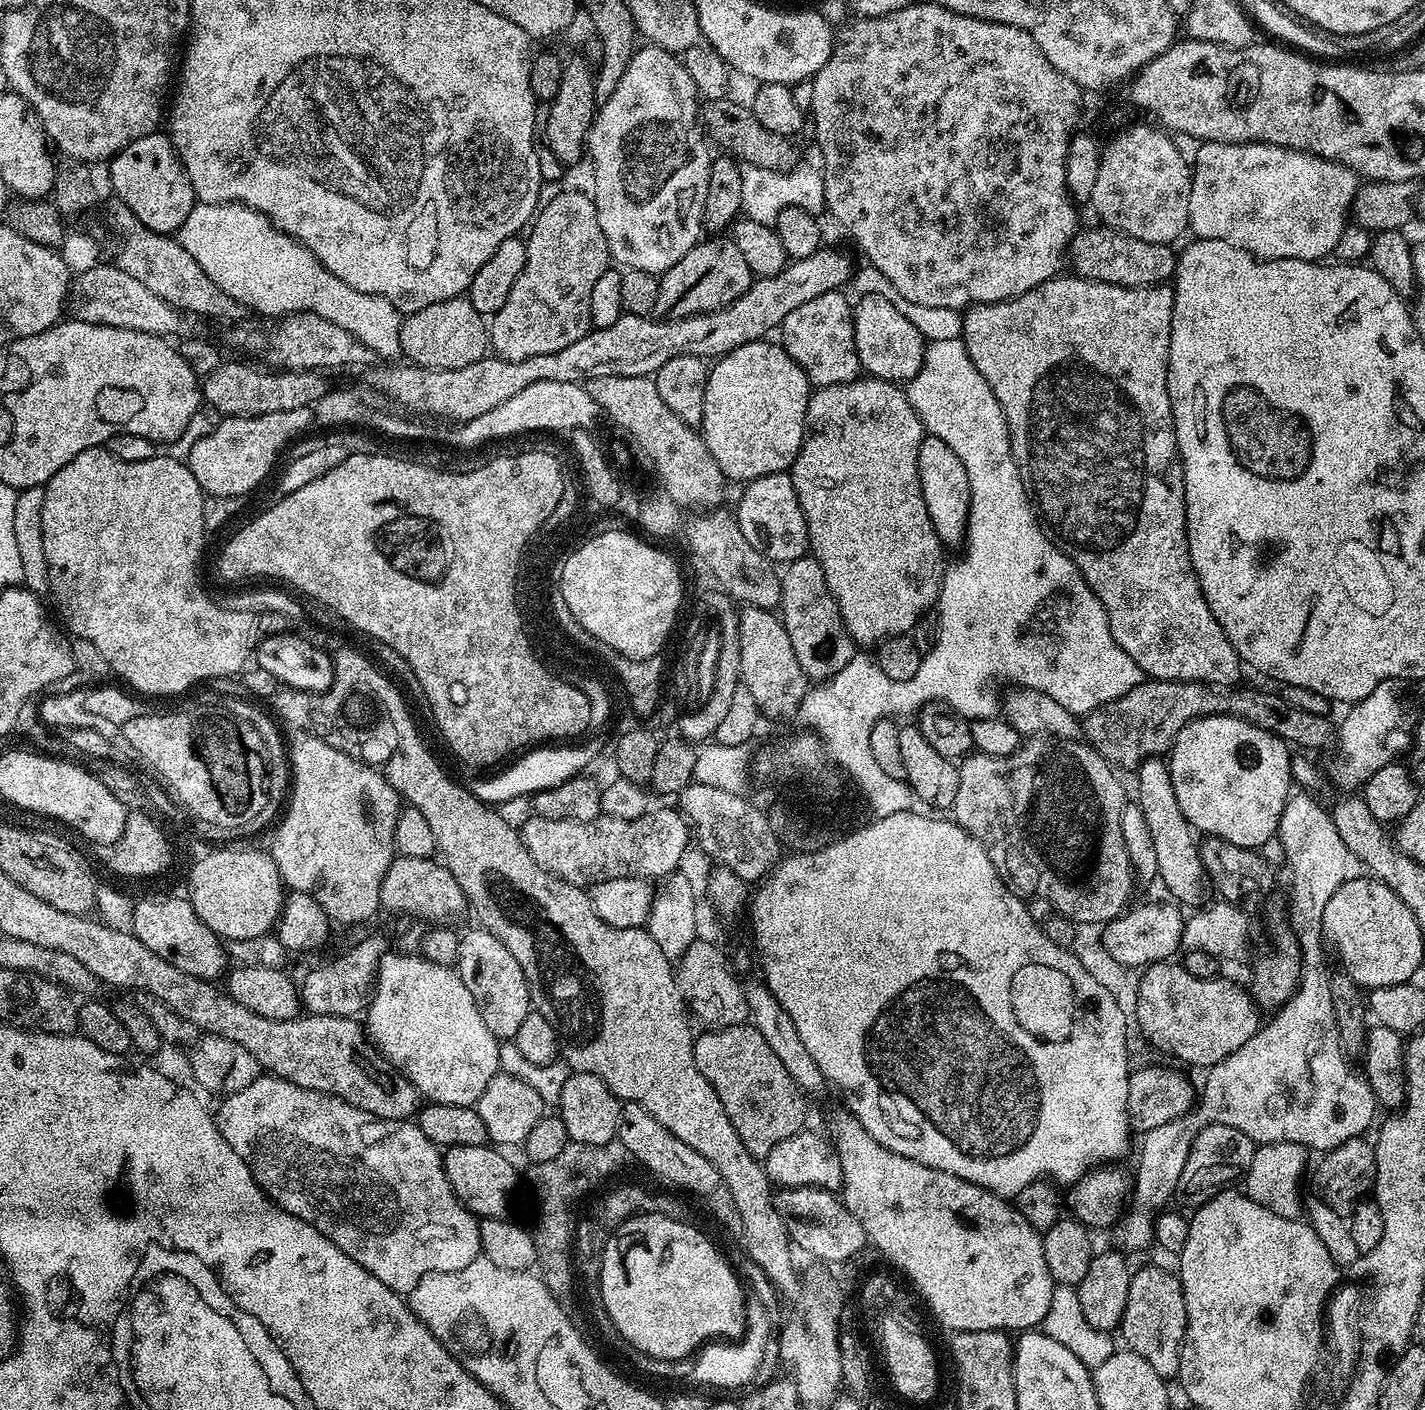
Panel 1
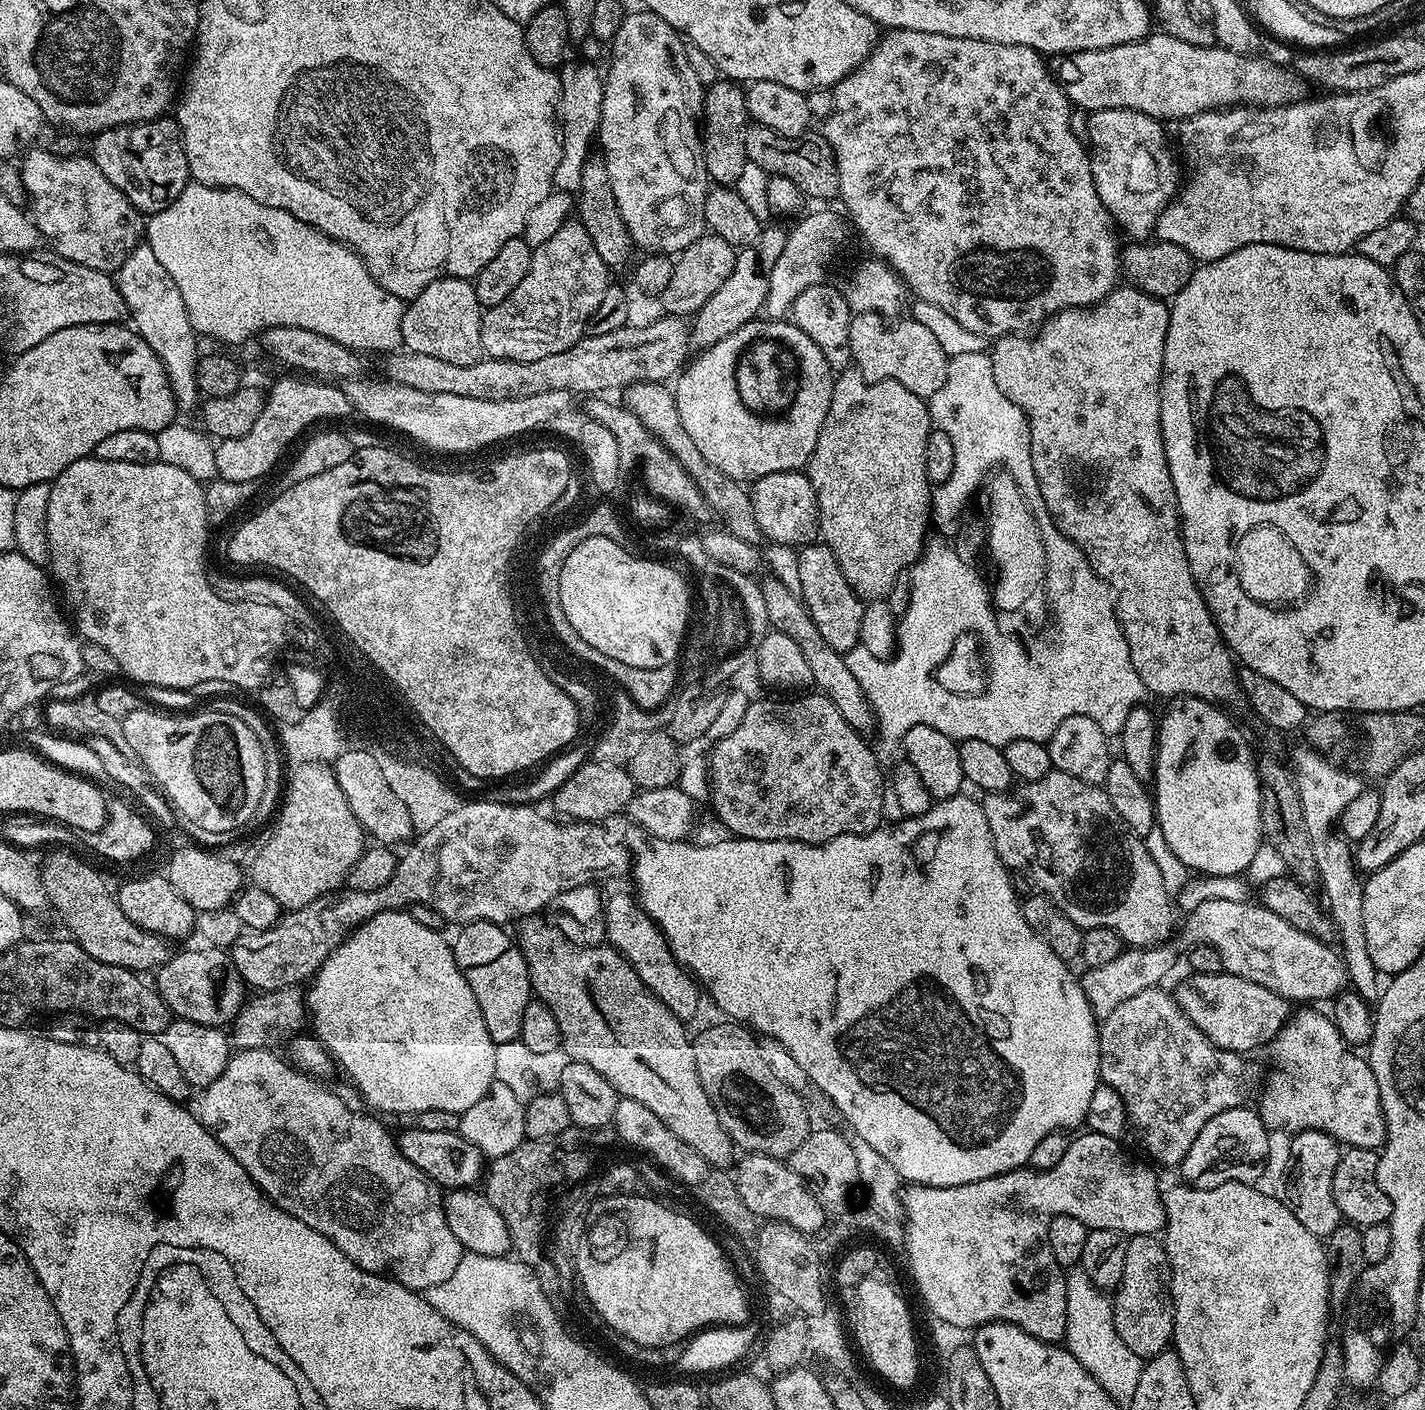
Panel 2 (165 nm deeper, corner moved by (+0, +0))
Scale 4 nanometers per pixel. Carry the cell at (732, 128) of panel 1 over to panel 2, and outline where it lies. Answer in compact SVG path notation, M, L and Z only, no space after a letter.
M749 123L744 129L744 145L748 155L748 163L762 166L762 170L769 176L790 178L790 182L798 185L798 190L804 192L805 197L816 200L828 200L835 197L840 190L840 174L836 165L834 150L825 142L823 135L805 134L786 138L774 134L761 124Z

